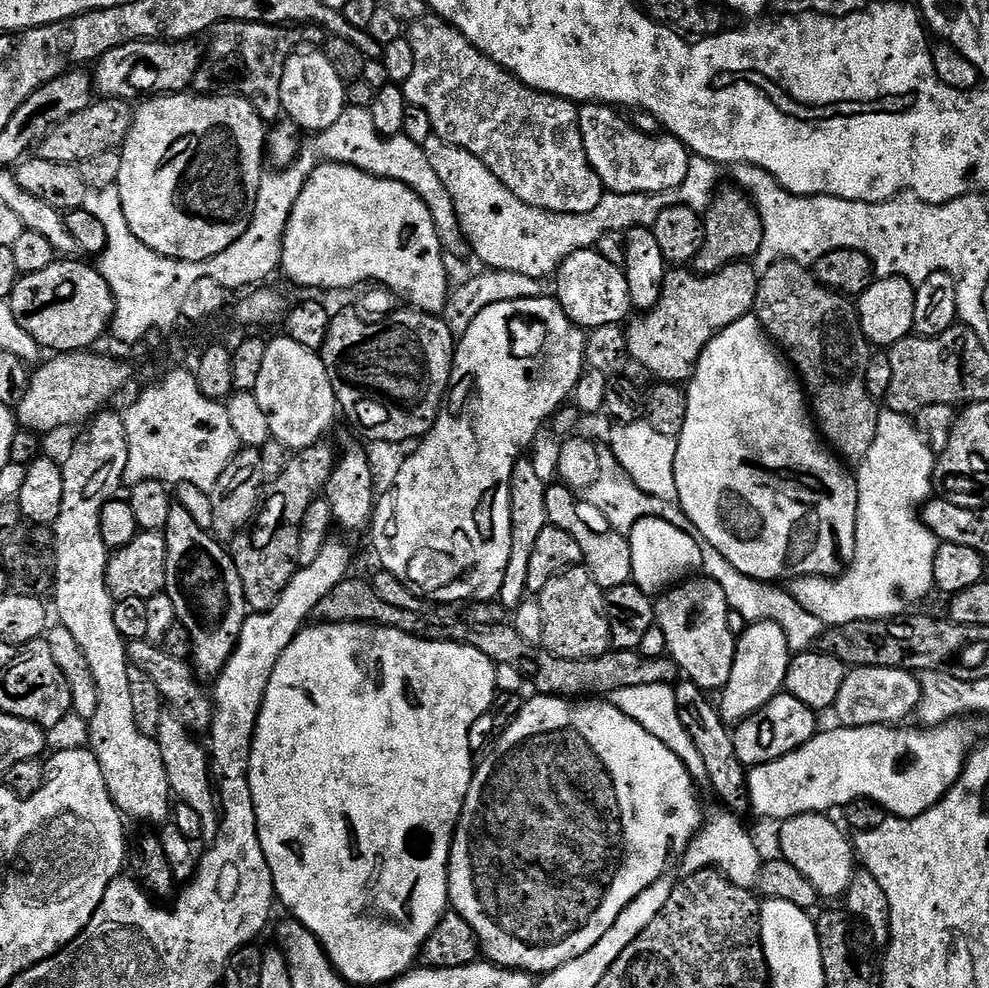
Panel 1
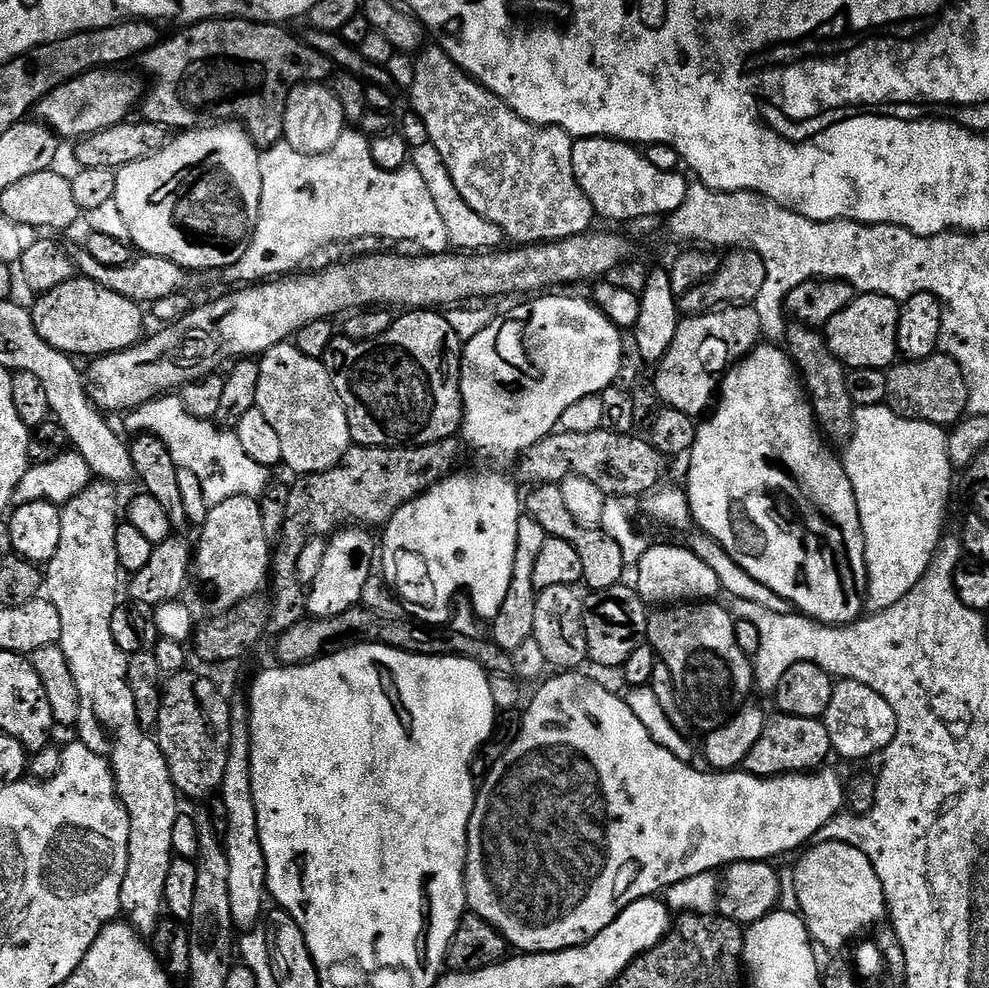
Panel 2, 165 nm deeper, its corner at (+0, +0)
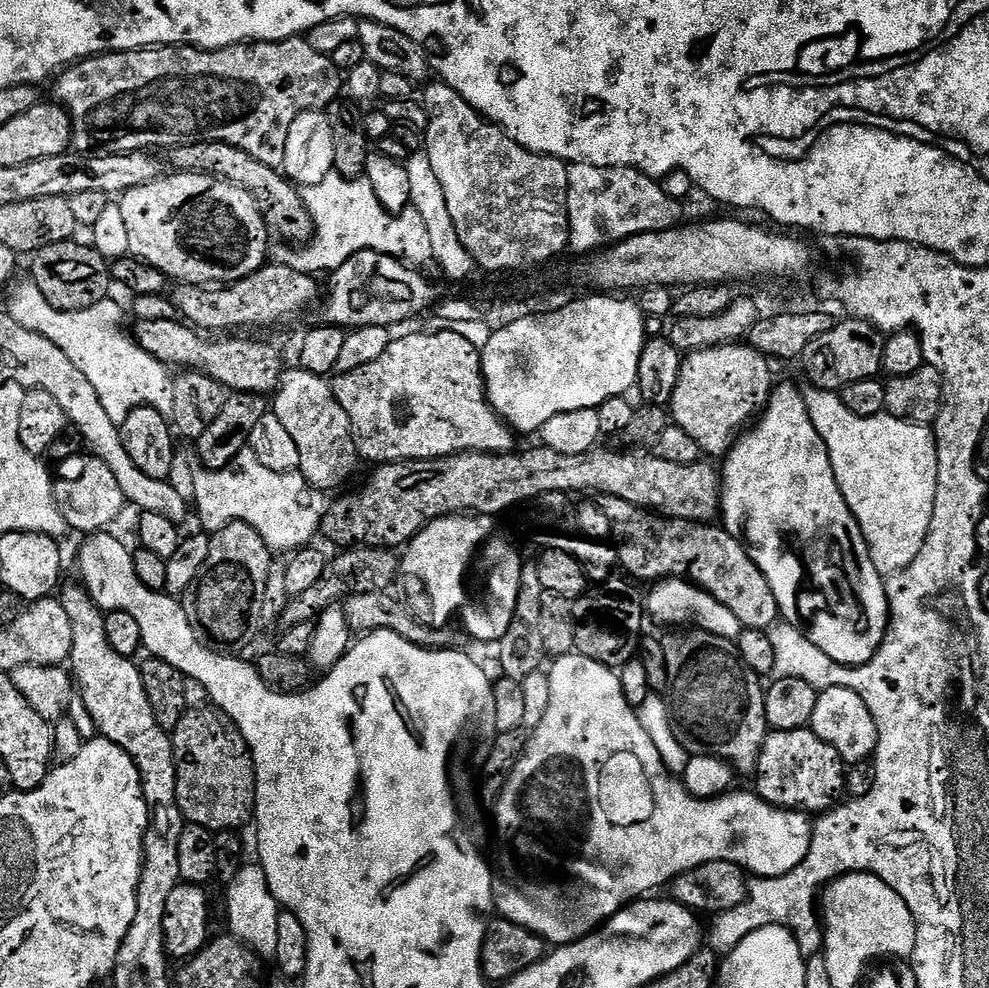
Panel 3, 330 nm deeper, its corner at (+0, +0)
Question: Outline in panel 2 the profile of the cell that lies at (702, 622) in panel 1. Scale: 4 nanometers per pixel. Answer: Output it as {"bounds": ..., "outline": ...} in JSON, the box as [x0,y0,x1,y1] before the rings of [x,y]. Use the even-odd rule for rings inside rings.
{"bounds":[647,602,754,734],"outline":[[[681,602],[675,606],[660,606],[649,615],[647,643],[650,644],[656,653],[659,663],[670,666],[670,674],[676,683],[676,690],[680,694],[681,701],[686,705],[690,713],[690,719],[697,729],[701,728],[701,733],[707,734],[713,732],[716,728],[721,728],[727,720],[732,719],[745,704],[749,703],[751,692],[754,692],[754,664],[748,655],[746,655],[738,646],[738,638],[734,638],[734,626],[736,620],[727,607],[716,604],[720,602]]]}

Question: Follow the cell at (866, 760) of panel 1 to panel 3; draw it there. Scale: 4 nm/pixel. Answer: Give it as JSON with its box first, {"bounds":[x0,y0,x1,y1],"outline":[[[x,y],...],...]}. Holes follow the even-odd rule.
{"bounds":[492,654,813,945],"outline":[[[579,654],[555,657],[551,664],[547,669],[550,678],[550,707],[546,710],[542,722],[538,722],[538,726],[531,729],[524,753],[518,758],[506,786],[500,791],[500,797],[496,799],[494,805],[497,861],[495,860],[492,894],[495,911],[503,919],[538,934],[549,945],[571,944],[573,940],[581,940],[583,936],[587,936],[589,932],[599,928],[604,921],[615,916],[621,908],[655,893],[652,891],[662,887],[663,884],[664,887],[671,885],[676,877],[694,870],[706,862],[718,862],[719,860],[734,862],[744,869],[745,873],[759,878],[785,876],[804,861],[810,850],[813,826],[813,821],[805,813],[799,810],[776,808],[752,790],[748,790],[748,792],[729,790],[722,796],[713,796],[710,800],[697,800],[684,789],[683,783],[669,772],[668,767],[662,762],[654,742],[650,742],[650,734],[646,734],[646,730],[642,730],[642,722],[637,709],[627,704],[619,675],[611,667]]]}

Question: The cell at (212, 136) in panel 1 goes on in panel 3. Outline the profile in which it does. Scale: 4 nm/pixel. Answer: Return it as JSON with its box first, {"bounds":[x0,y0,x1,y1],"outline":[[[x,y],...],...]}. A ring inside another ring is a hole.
{"bounds":[119,171,270,286],"outline":[[[177,171],[171,175],[161,175],[159,180],[139,185],[119,197],[122,222],[126,224],[126,247],[131,255],[162,270],[169,281],[205,286],[233,284],[264,267],[270,233],[250,193],[215,176]]]}

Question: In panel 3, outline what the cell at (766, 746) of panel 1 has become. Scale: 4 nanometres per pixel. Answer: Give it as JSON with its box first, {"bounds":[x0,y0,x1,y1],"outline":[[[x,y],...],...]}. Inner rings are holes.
{"bounds":[754,728,846,814],"outline":[[[808,728],[769,731],[764,739],[754,773],[754,791],[776,808],[799,810],[805,814],[823,814],[841,799],[846,788],[846,762],[822,738]]]}

